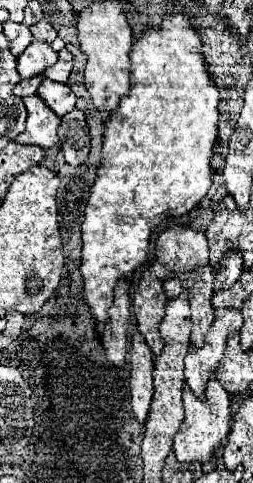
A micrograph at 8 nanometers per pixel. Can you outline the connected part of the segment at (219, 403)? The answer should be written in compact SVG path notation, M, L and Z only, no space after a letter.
M211 378L205 386L205 400L197 398L189 386L183 386L183 406L185 406L185 418L181 424L181 430L177 430L173 438L173 452L179 462L201 462L205 464L207 460L213 458L215 450L219 448L221 440L229 434L231 428L231 402L227 390Z

